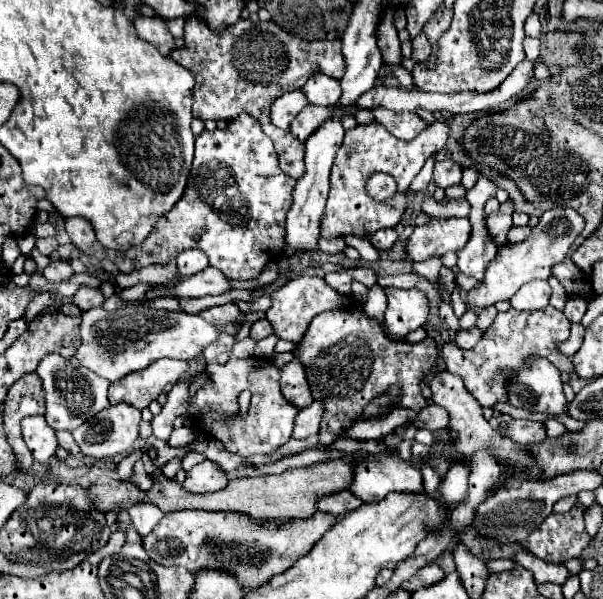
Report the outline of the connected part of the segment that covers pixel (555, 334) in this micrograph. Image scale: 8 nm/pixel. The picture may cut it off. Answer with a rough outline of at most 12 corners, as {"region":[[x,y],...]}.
{"region":[[553,306],[497,314],[475,348],[441,346],[481,406],[507,402],[531,356],[575,370],[557,348],[571,322]]}

